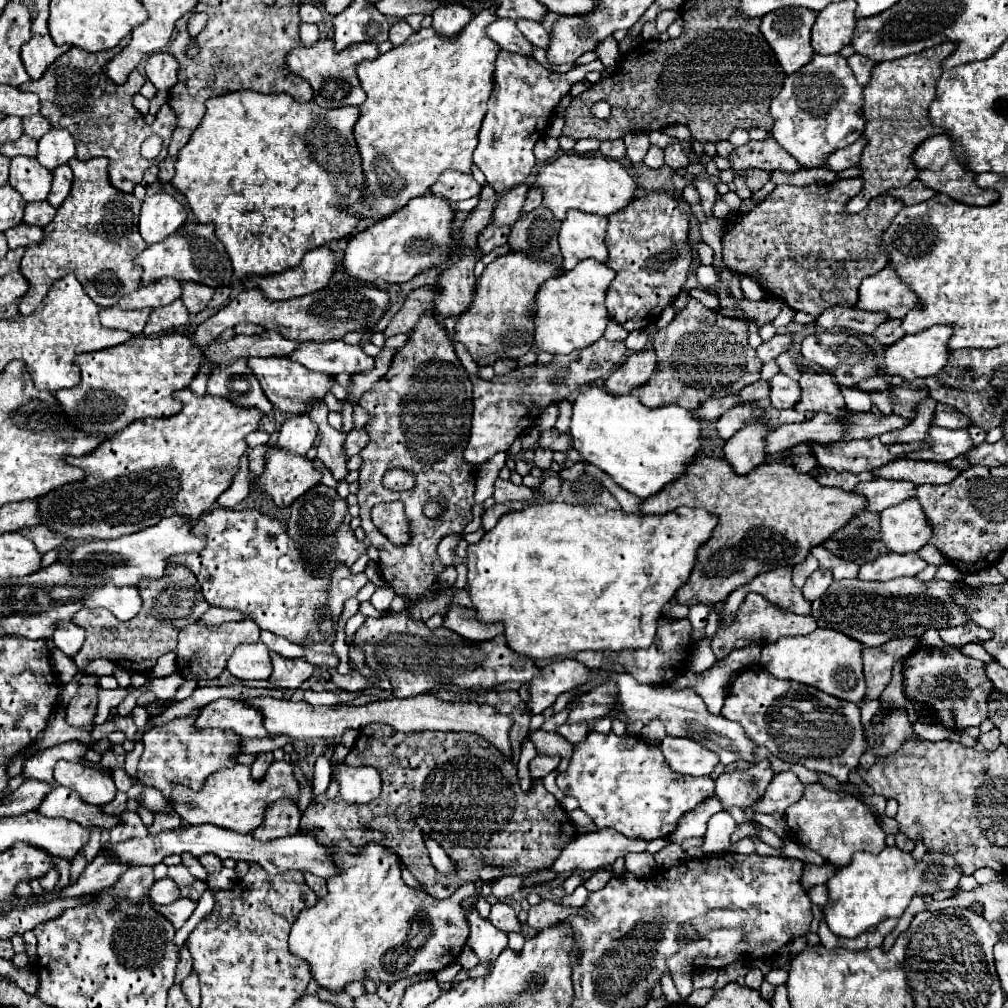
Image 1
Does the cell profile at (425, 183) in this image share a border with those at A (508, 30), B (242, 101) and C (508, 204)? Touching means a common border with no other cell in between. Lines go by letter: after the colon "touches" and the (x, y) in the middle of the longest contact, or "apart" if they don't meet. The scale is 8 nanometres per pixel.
A: touches (489, 36)
B: touches (361, 166)
C: apart

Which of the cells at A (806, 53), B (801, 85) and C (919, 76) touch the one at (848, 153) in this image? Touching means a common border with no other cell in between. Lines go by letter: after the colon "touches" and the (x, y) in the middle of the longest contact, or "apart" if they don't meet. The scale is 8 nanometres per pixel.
A: apart
B: touches (839, 149)
C: touches (863, 149)

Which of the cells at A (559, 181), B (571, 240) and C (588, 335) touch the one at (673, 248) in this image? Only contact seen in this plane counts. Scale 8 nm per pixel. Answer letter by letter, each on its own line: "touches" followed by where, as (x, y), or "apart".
A: touches (619, 211)
B: touches (605, 241)
C: touches (608, 288)

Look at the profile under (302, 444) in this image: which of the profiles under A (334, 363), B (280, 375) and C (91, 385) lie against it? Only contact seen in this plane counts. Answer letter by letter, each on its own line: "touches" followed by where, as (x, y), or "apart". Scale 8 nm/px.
A: apart
B: touches (298, 414)
C: apart

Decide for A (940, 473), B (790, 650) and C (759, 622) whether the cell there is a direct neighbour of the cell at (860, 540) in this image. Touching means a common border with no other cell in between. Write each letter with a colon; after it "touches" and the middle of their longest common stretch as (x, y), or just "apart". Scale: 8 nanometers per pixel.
A: apart
B: apart
C: apart

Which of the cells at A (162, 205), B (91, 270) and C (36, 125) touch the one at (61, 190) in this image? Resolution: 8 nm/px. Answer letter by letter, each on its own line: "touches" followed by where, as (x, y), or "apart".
A: apart
B: touches (71, 185)
C: apart

